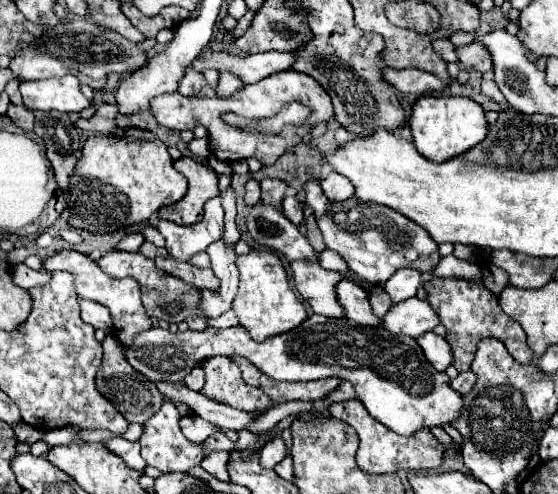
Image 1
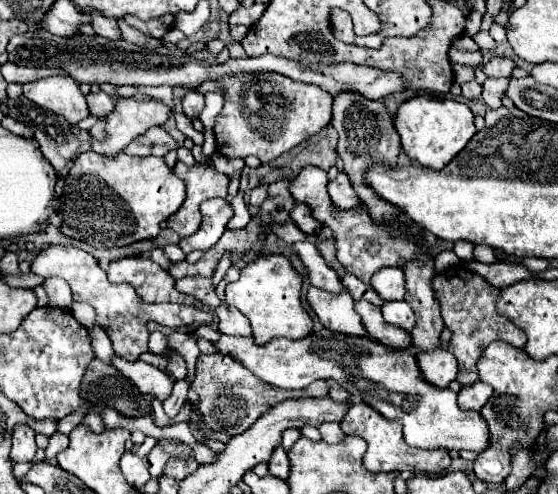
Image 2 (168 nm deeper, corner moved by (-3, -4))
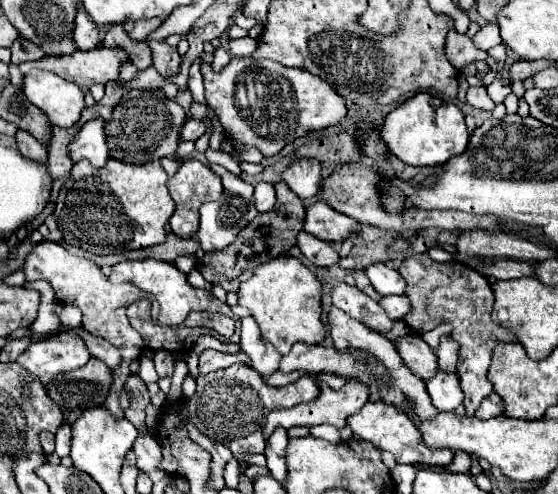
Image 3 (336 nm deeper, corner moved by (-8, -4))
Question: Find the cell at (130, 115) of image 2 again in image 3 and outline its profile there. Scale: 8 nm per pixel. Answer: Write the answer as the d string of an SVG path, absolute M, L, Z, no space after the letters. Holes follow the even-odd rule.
M100 119L88 121L70 141L68 155L74 163L78 163L80 159L88 159L94 167L104 167L104 163L108 161L108 147L104 139L104 121Z

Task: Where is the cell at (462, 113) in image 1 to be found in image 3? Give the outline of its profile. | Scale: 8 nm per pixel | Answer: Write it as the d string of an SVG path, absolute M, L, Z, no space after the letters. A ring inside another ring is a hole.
M418 93L386 115L380 137L388 151L406 165L442 165L466 149L470 135L464 125L464 113L454 103L438 101L430 93Z

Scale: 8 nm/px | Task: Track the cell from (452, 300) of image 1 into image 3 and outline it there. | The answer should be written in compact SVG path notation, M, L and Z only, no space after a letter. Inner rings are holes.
M428 253L422 255L408 255L400 267L398 273L406 279L406 291L404 295L412 303L410 315L404 317L404 323L420 333L420 331L432 331L440 323L452 325L452 339L460 343L460 359L458 359L458 379L464 391L464 407L466 417L474 417L476 409L480 407L482 399L486 399L494 387L488 381L486 373L492 359L492 347L496 341L516 341L514 335L500 325L492 323L490 313L494 305L494 293L486 277L482 277L476 269L462 265L458 261L452 263L436 263L428 257Z

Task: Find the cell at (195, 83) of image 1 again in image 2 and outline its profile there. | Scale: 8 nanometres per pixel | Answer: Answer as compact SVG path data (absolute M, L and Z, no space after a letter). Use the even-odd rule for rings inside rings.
M187 89L185 97L183 97L183 111L189 119L197 119L201 109L205 107L205 99L201 93L197 93L195 89Z

